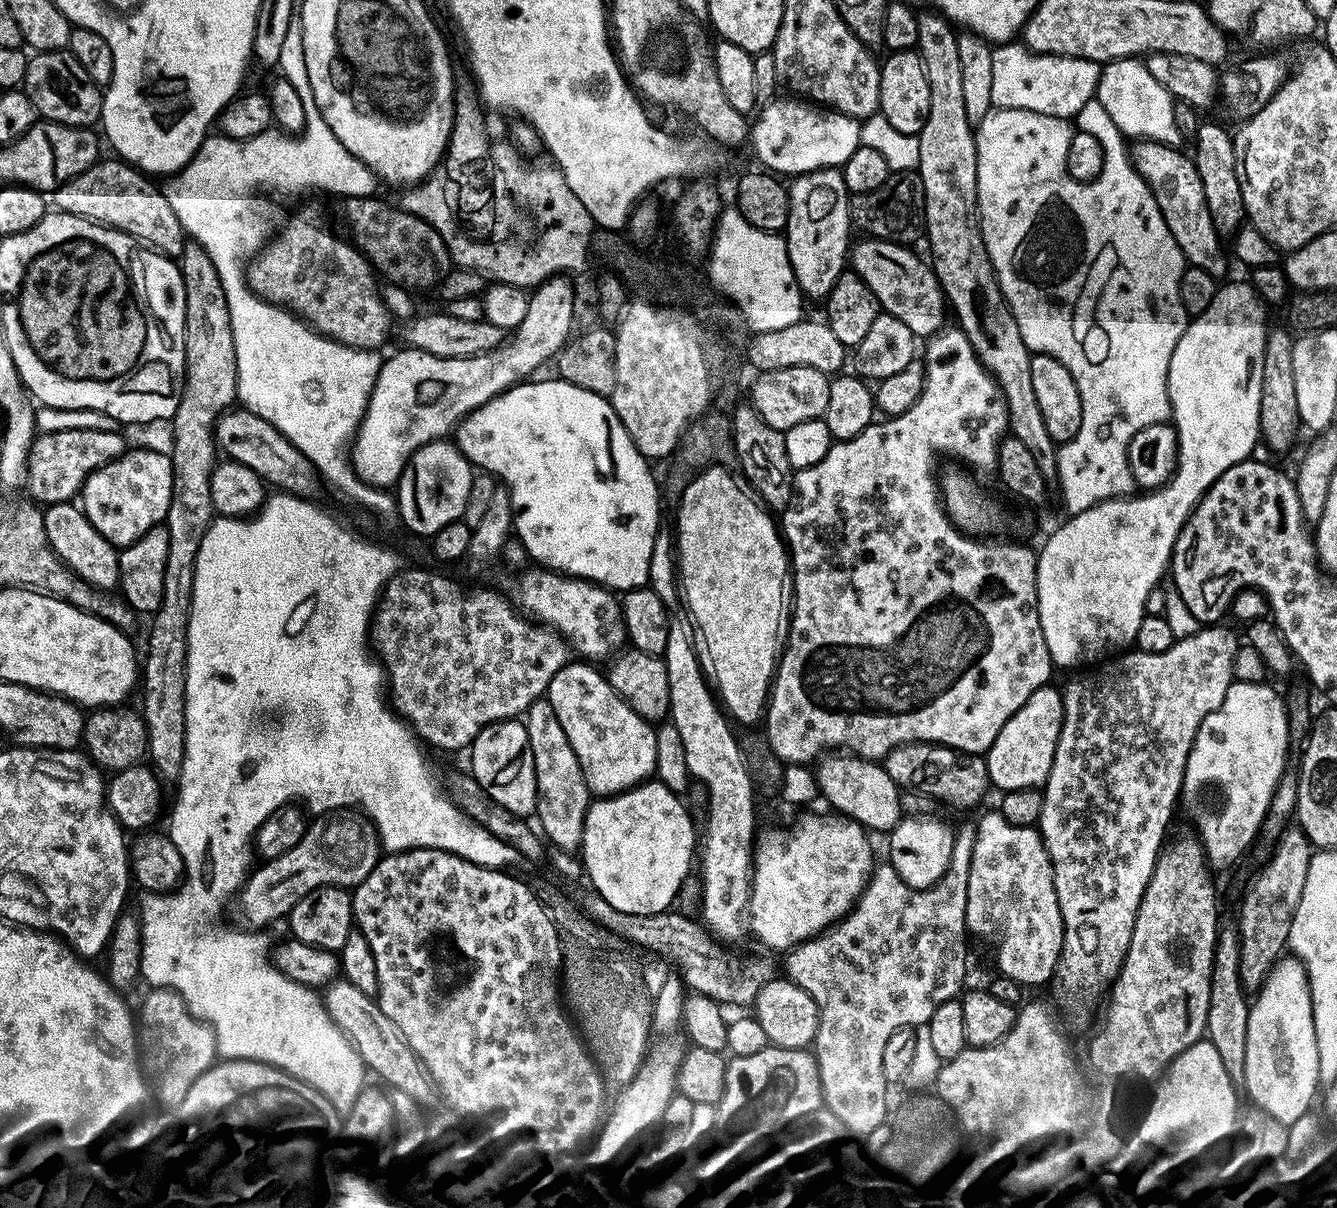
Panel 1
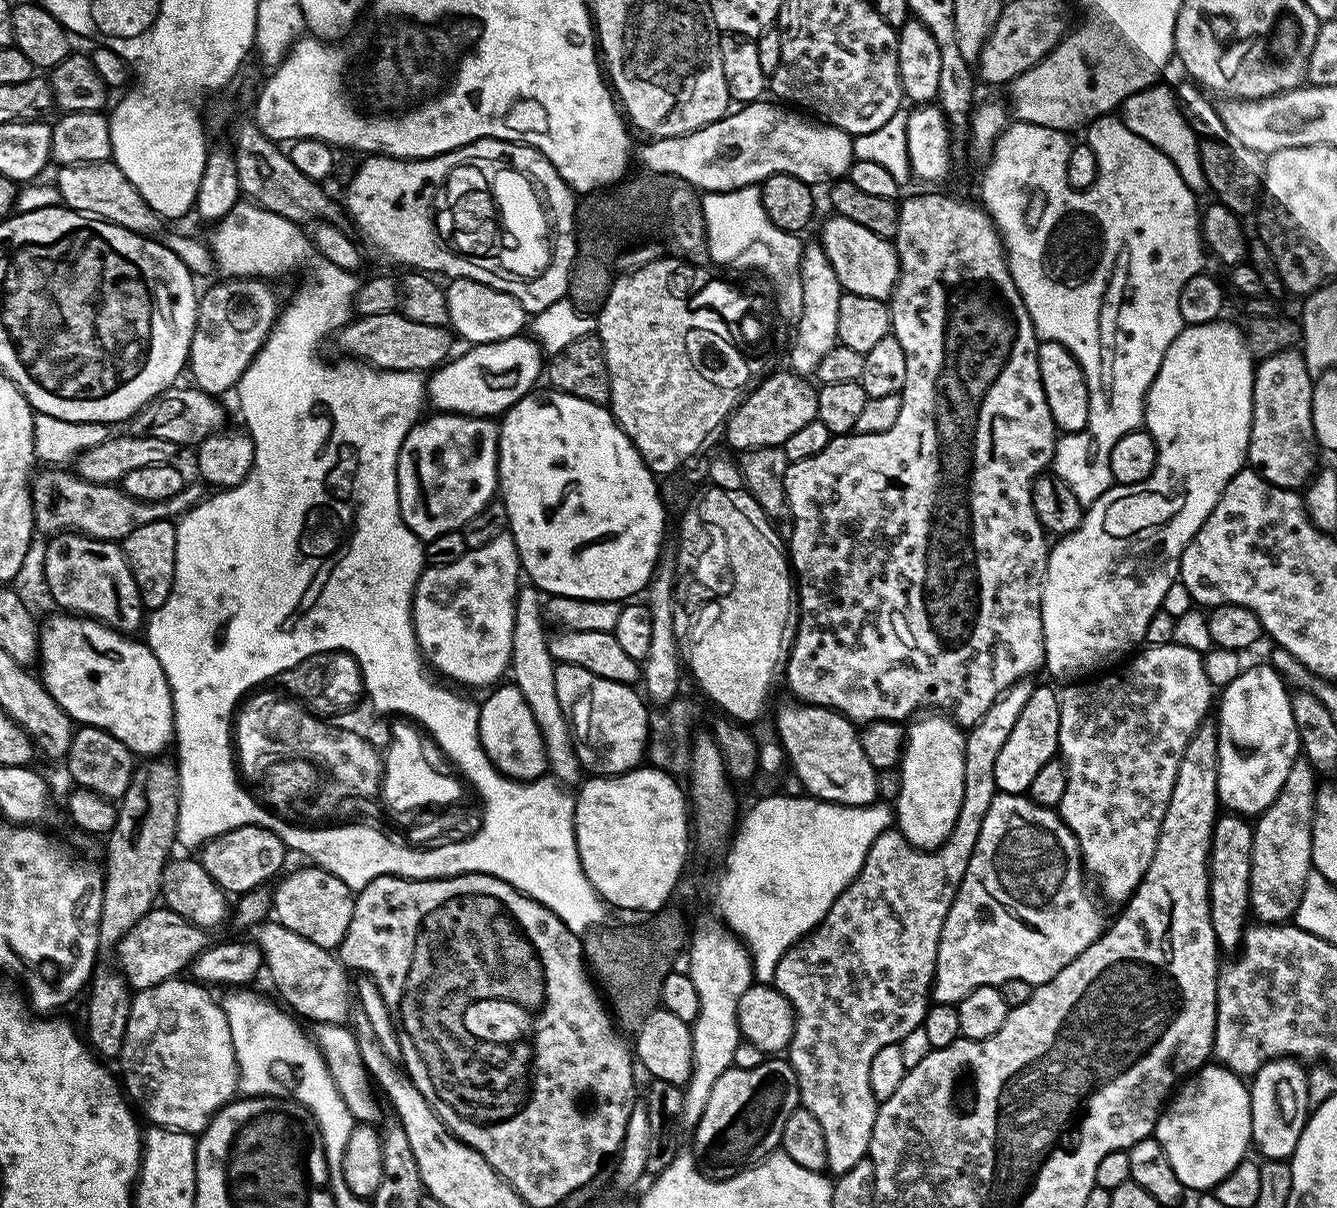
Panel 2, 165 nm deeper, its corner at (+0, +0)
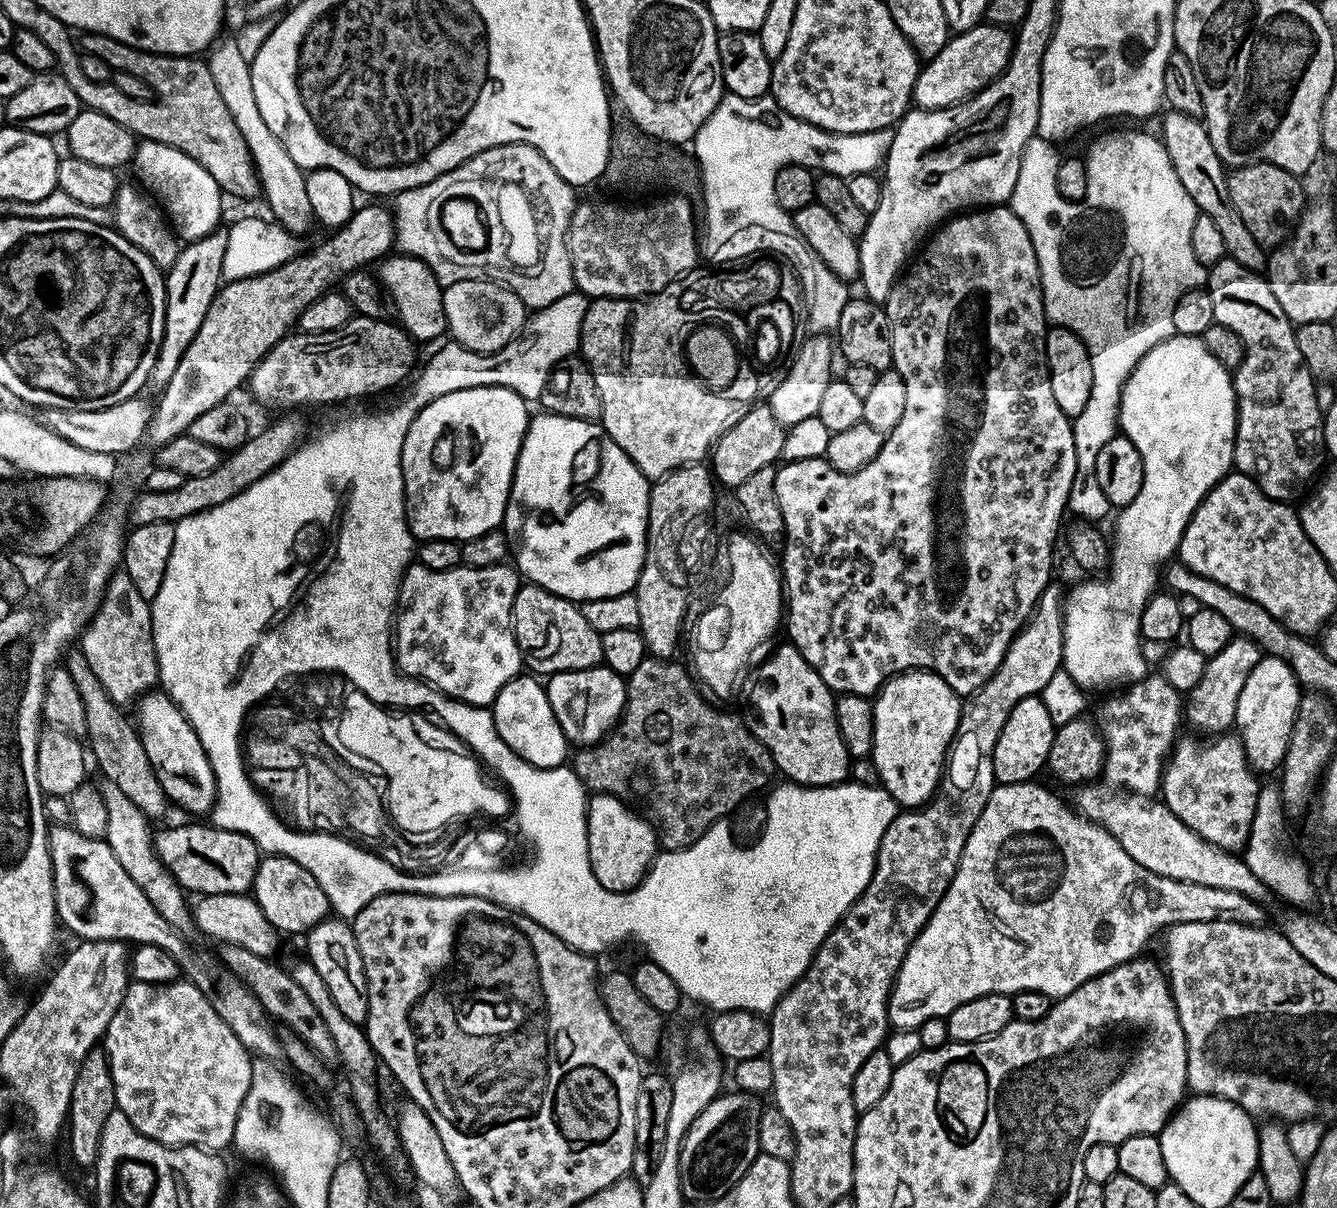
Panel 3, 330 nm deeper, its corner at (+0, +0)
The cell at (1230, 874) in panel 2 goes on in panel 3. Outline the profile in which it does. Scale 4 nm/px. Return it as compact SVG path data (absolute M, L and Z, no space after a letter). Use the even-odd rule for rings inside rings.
M1216 734L1211 738L1192 736L1181 735L1172 747L1172 754L1164 765L1162 802L1183 824L1190 826L1190 830L1194 830L1194 834L1198 834L1206 842L1217 844L1224 852L1243 853L1254 822L1254 806L1258 806L1261 777L1248 763L1244 743L1240 741L1239 735Z

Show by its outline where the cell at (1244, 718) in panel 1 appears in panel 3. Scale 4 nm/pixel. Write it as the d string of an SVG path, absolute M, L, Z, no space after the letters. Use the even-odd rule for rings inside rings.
M1261 655L1258 666L1250 670L1250 678L1246 678L1242 694L1238 694L1234 728L1244 743L1248 763L1257 773L1275 773L1283 765L1301 695L1302 685L1296 681L1294 670L1290 670L1282 658Z

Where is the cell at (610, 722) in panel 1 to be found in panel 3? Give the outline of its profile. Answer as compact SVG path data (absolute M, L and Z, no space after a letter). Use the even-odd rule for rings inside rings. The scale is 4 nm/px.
M603 666L555 672L547 677L546 687L548 701L558 718L558 726L562 726L562 734L572 746L587 746L604 739L616 727L628 697L625 677Z

